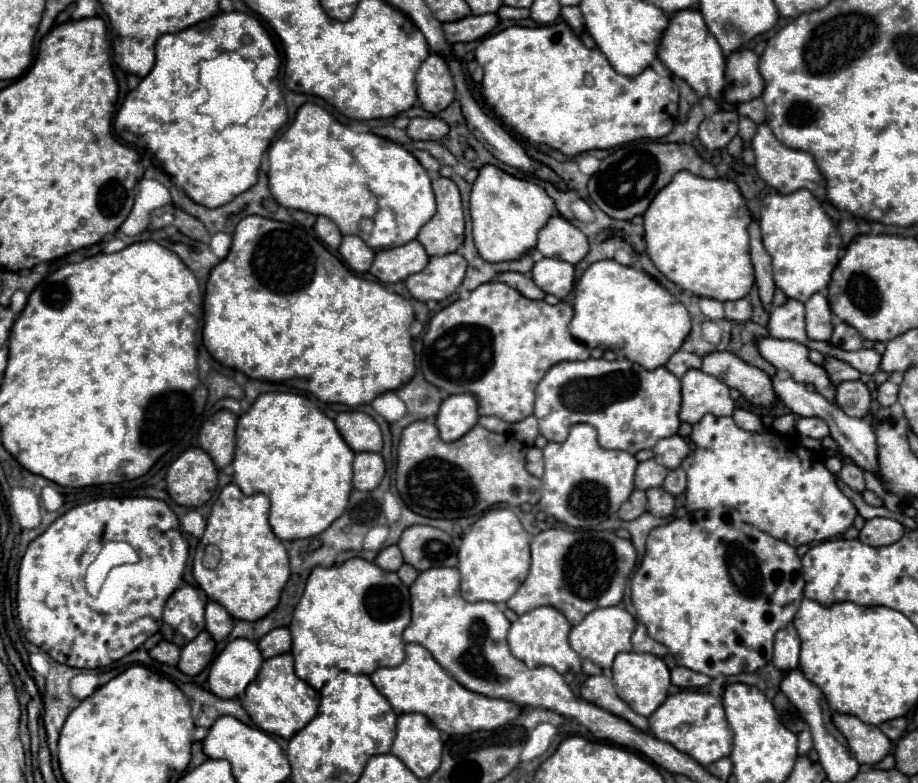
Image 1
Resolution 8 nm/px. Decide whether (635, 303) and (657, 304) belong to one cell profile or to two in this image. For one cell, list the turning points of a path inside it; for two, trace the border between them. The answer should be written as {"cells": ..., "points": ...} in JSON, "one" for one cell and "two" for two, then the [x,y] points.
{"cells":"one","points":[[652,295]]}

